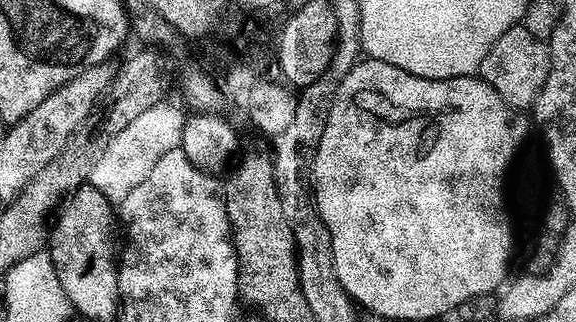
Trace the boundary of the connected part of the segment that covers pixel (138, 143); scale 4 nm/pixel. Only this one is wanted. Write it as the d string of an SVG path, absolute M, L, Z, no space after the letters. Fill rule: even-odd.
M170 101L158 103L153 105L153 109L145 109L145 113L140 113L127 128L121 129L121 133L109 141L109 149L105 149L101 161L93 165L90 186L97 188L112 205L122 204L123 199L129 197L129 193L133 193L133 189L137 189L145 177L149 177L153 165L157 165L165 153L180 150L185 118L184 108L180 107L174 107Z

